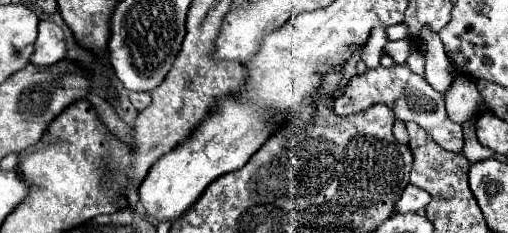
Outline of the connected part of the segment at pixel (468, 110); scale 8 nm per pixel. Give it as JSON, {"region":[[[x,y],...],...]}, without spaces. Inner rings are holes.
{"region":[[[459,74],[453,82],[453,86],[445,94],[447,100],[447,116],[451,122],[467,122],[473,118],[473,114],[479,114],[485,110],[485,102],[477,90],[477,84],[473,78],[465,78]]]}

